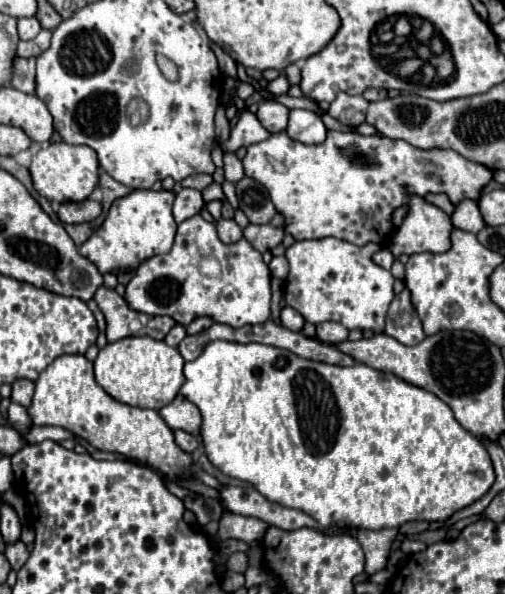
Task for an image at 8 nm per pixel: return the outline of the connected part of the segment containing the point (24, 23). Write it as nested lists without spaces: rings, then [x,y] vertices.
[[[19,18],[17,30],[19,30],[21,40],[33,40],[41,32],[41,24],[37,18]]]

